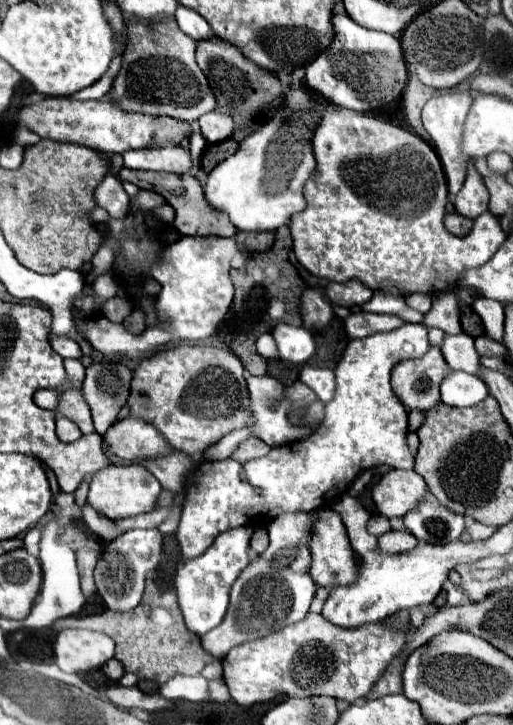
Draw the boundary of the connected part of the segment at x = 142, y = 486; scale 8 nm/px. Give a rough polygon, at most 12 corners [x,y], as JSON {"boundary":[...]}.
{"boundary":[[142,465],[92,475],[86,503],[112,521],[154,511],[160,483]]}

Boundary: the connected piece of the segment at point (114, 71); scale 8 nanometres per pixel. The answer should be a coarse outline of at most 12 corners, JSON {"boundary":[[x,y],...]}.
{"boundary":[[118,49],[111,61],[106,77],[82,89],[70,99],[102,99],[112,89],[118,69],[121,52]]}

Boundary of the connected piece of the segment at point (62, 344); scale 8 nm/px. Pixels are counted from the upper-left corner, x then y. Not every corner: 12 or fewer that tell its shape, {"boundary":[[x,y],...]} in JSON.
{"boundary":[[52,337],[52,349],[62,357],[80,359],[78,343]]}

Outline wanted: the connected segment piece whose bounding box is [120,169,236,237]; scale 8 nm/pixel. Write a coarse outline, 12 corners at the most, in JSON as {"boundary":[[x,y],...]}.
{"boundary":[[120,171],[120,179],[160,193],[190,237],[232,237],[192,175]]}

